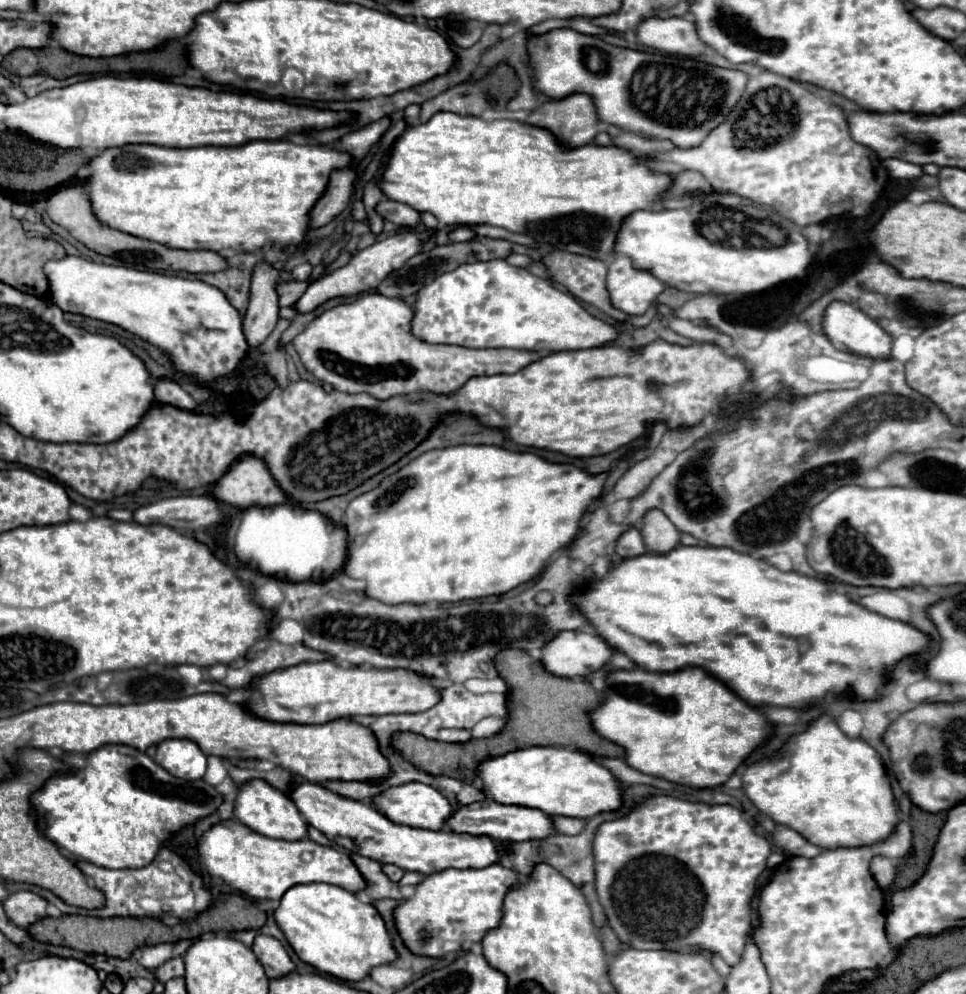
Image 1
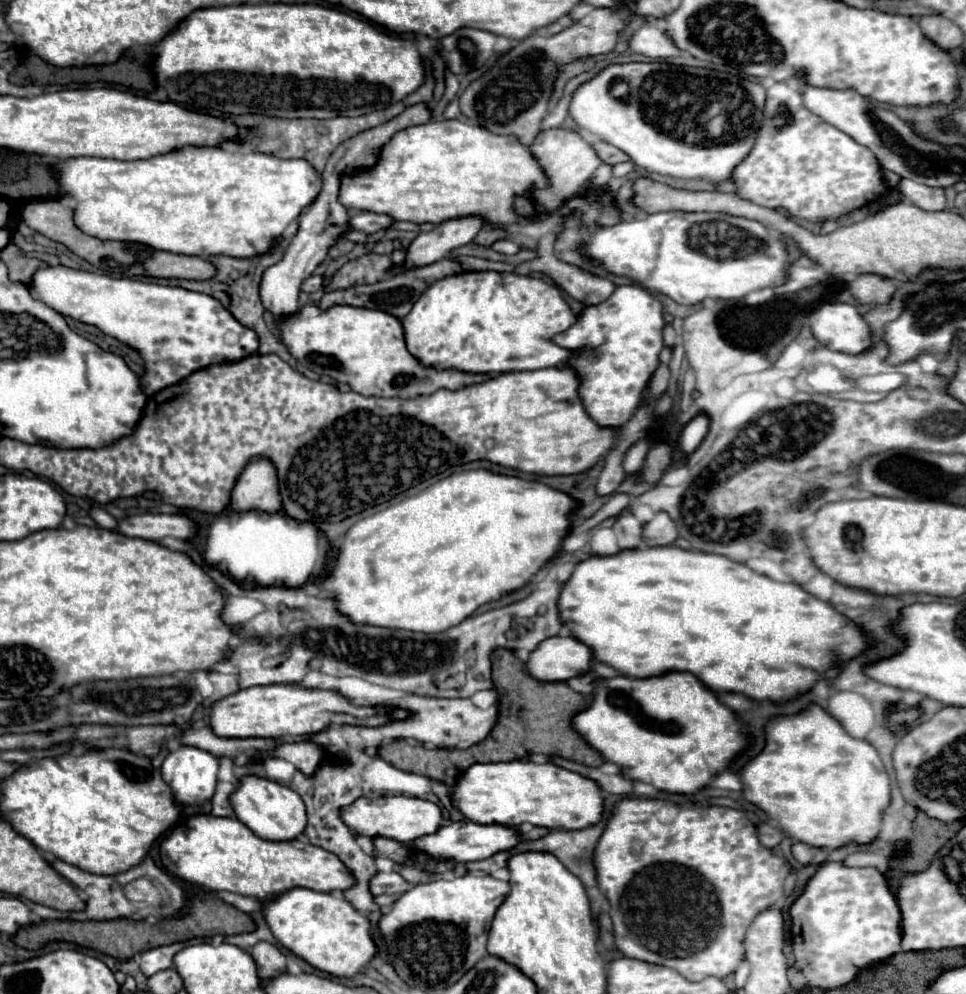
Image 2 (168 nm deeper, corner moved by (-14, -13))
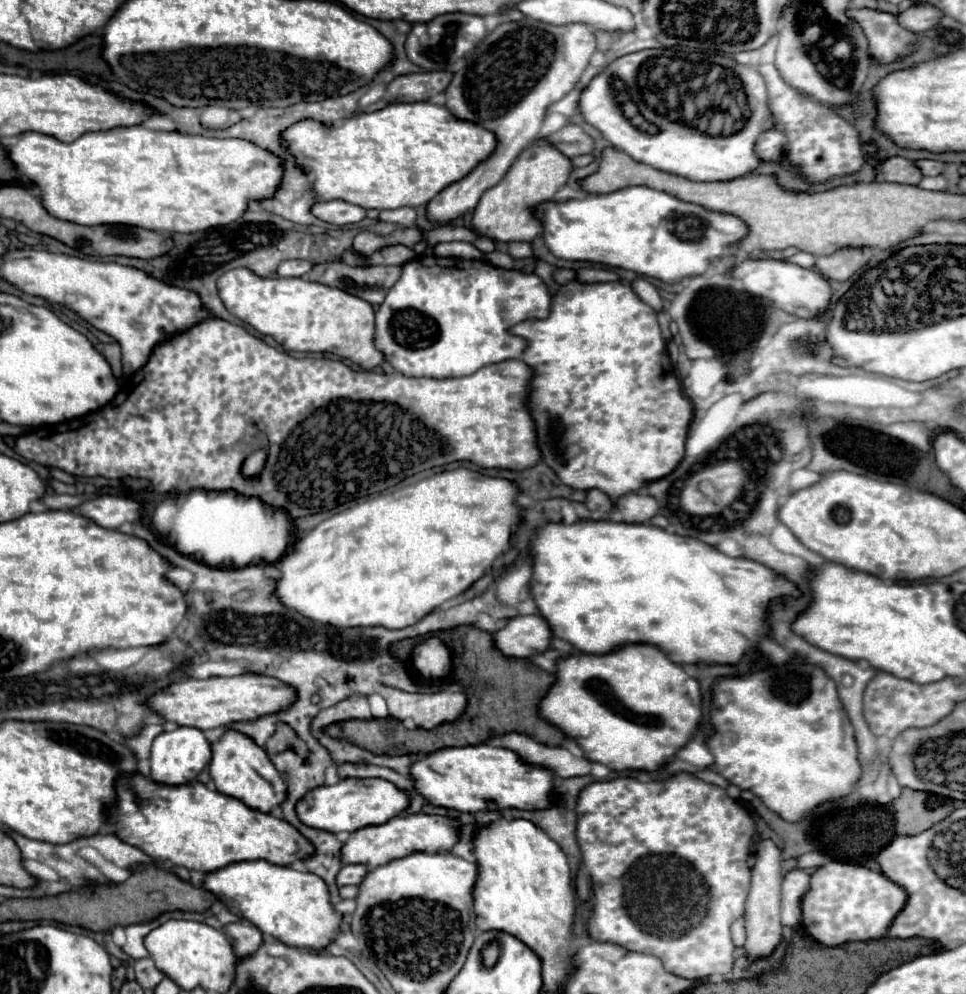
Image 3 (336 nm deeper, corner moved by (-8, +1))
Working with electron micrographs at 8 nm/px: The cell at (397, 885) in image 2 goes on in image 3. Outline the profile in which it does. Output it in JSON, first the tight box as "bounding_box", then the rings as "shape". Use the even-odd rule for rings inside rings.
{"bounding_box":[337,865,369,885],"shape":[[[343,865],[339,875],[337,875],[337,885],[359,885],[365,875],[369,873],[369,867],[367,865]]]}

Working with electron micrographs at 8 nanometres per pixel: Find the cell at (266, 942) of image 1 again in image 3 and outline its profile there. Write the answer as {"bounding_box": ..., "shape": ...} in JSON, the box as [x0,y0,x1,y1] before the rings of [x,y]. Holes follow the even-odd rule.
{"bounding_box":[223,921,263,959],"shape":[[[239,921],[239,923],[231,923],[223,929],[225,933],[229,933],[229,939],[233,943],[235,955],[239,959],[253,955],[261,943],[263,943],[263,933],[249,921]]]}

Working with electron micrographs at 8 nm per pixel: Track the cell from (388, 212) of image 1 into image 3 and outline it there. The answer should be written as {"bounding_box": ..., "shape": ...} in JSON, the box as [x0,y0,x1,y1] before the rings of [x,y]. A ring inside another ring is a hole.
{"bounding_box":[311,201,365,225],"shape":[[[319,201],[313,205],[311,213],[331,225],[349,225],[349,223],[359,223],[365,217],[365,209],[357,205],[349,205],[345,201]]]}

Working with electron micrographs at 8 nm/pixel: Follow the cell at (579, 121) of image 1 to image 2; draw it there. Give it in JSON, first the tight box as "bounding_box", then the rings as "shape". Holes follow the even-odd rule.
{"bounding_box":[513,129,601,221],"shape":[[[569,129],[541,131],[539,137],[529,147],[529,151],[535,157],[535,161],[539,163],[539,167],[543,169],[543,173],[547,175],[545,189],[531,187],[525,195],[515,197],[515,201],[513,201],[517,215],[521,215],[529,221],[545,221],[547,217],[555,215],[563,203],[567,203],[569,199],[573,199],[581,191],[581,187],[591,179],[595,169],[601,165],[601,159],[593,151],[593,147],[587,141],[583,141],[579,137],[579,133],[569,131]],[[537,205],[541,205],[545,211],[537,211]]]}

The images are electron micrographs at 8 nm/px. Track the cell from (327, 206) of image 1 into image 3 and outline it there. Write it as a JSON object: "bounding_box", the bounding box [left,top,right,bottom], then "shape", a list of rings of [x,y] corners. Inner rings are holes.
{"bounding_box":[381,71,451,105],"shape":[[[449,71],[401,75],[393,79],[385,89],[381,105],[389,105],[395,101],[427,101],[433,95],[445,91],[449,81],[451,81]]]}

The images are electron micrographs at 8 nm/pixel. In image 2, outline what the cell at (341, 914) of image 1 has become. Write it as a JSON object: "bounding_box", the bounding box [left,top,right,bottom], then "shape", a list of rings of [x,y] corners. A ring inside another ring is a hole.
{"bounding_box":[261,887,375,977],"shape":[[[295,887],[265,901],[261,905],[261,911],[265,923],[269,925],[273,937],[281,947],[289,949],[315,969],[321,969],[329,975],[353,977],[371,961],[375,953],[367,917],[355,911],[351,903],[347,903],[339,895]]]}

